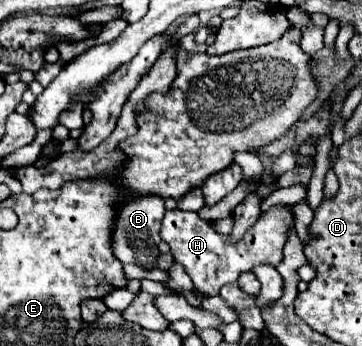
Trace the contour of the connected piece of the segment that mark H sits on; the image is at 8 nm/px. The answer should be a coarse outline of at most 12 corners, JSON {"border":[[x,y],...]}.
{"border":[[275,205],[231,245],[195,211],[163,217],[161,239],[195,289],[217,295],[277,265],[293,223]]}

